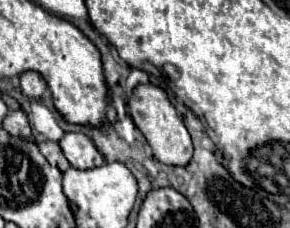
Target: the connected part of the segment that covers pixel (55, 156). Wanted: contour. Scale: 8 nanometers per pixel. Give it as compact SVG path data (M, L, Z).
M39 142L39 150L41 150L41 154L53 164L53 166L57 166L61 172L63 170L67 170L69 168L69 162L67 162L67 158L63 156L63 150L61 150L61 146L57 144L57 142Z

